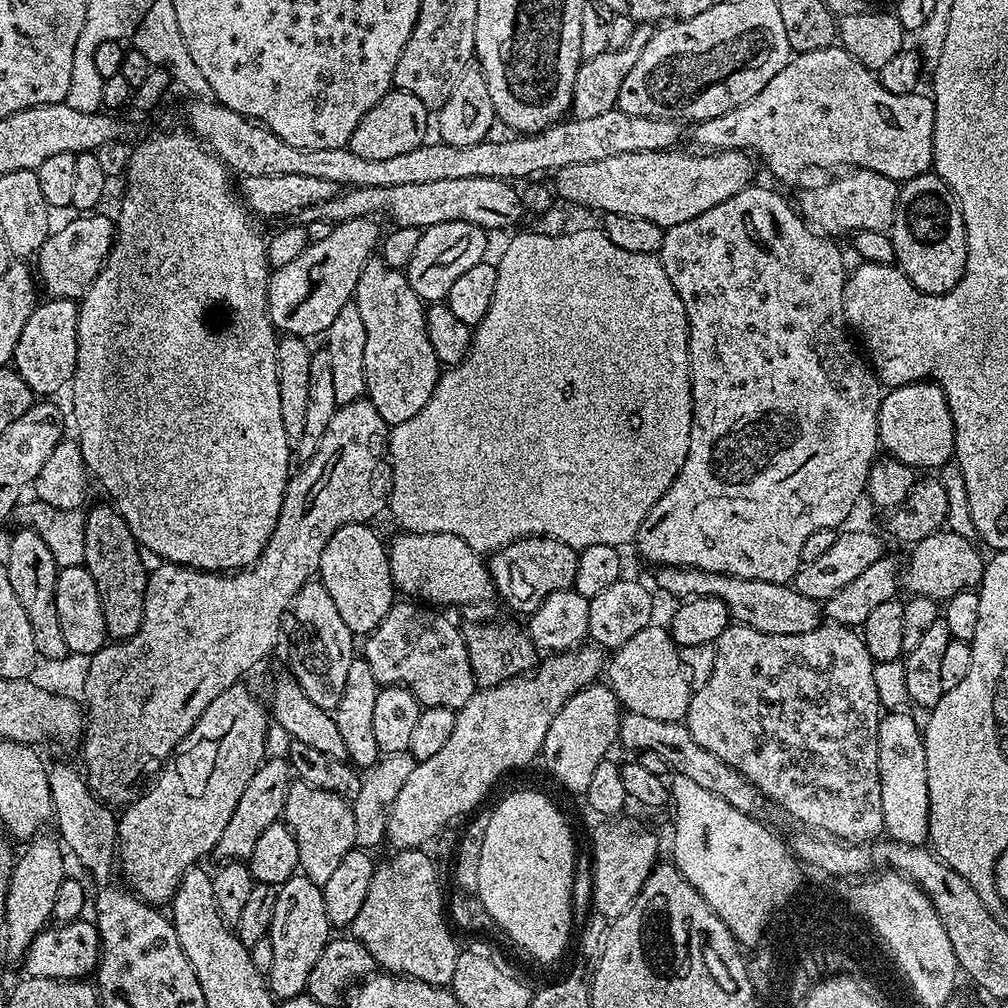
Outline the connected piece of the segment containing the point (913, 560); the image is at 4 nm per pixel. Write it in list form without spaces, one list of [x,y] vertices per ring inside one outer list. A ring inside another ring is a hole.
[[[947,530],[922,538],[922,542],[911,545],[908,564],[906,560],[903,565],[903,587],[908,587],[912,596],[925,596],[937,602],[946,602],[959,592],[979,589],[986,560],[980,557],[976,546],[973,541]]]

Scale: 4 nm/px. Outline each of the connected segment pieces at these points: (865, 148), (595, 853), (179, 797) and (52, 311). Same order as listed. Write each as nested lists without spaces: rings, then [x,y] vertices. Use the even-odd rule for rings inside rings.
[[[833,46],[831,48],[793,55],[788,65],[782,70],[778,70],[778,74],[774,74],[774,78],[770,78],[770,82],[766,82],[766,86],[762,86],[762,90],[758,90],[758,94],[754,94],[754,98],[750,98],[750,102],[742,102],[742,106],[738,106],[718,118],[699,121],[693,127],[696,129],[693,130],[692,136],[700,143],[697,145],[704,150],[751,150],[759,157],[762,164],[762,159],[764,159],[765,166],[780,180],[796,180],[799,178],[800,172],[806,171],[807,168],[836,168],[835,170],[840,170],[847,166],[849,169],[865,168],[866,170],[874,170],[886,178],[903,182],[932,168],[932,155],[934,154],[934,110],[936,107],[931,95],[924,93],[923,96],[922,92],[917,90],[910,94],[890,94],[890,90],[886,90],[886,86],[880,84],[877,73],[873,69],[862,66],[862,62],[855,60],[843,46]]]
[[[620,822],[601,823],[604,825],[593,834],[590,850],[594,912],[608,922],[630,910],[653,868],[657,867],[656,855],[660,852],[660,844],[654,833],[647,832],[644,828],[635,828],[632,824],[616,823]]]
[[[241,682],[230,686],[226,690],[222,690],[222,694],[218,694],[218,698],[214,698],[214,702],[210,702],[210,706],[206,706],[206,710],[202,714],[202,718],[198,718],[198,722],[190,730],[190,734],[186,734],[186,738],[180,743],[179,748],[172,753],[164,762],[163,768],[156,773],[154,779],[141,791],[140,795],[127,805],[119,813],[118,823],[116,825],[116,834],[118,837],[118,868],[124,871],[123,883],[135,895],[139,896],[145,904],[153,906],[164,906],[171,901],[176,895],[180,880],[190,871],[191,868],[197,867],[201,863],[203,856],[211,857],[218,846],[218,838],[222,838],[222,830],[226,830],[226,825],[230,823],[230,817],[234,814],[234,806],[238,806],[238,798],[242,798],[242,794],[246,791],[246,782],[250,782],[250,778],[254,778],[254,774],[260,769],[260,765],[266,759],[264,747],[268,744],[268,724],[270,728],[270,712],[264,704],[247,688],[247,683]]]
[[[53,300],[37,303],[36,309],[26,318],[22,335],[12,355],[16,373],[30,386],[30,390],[40,398],[52,398],[55,392],[69,387],[76,369],[78,358],[78,318],[80,310],[77,301]]]

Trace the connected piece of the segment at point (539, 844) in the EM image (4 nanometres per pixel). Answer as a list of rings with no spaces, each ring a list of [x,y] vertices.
[[[512,792],[491,811],[482,862],[478,867],[478,897],[500,932],[504,931],[526,955],[548,964],[567,950],[568,935],[574,932],[572,878],[578,850],[572,841],[572,828],[564,821],[563,814],[540,792]]]

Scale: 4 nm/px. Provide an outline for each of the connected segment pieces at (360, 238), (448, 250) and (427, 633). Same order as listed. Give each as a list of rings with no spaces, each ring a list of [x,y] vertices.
[[[354,218],[341,224],[332,225],[330,234],[322,238],[322,242],[309,242],[306,250],[294,258],[294,262],[286,262],[286,266],[275,269],[268,278],[268,316],[272,319],[272,325],[277,333],[286,336],[299,336],[301,338],[313,338],[319,334],[327,333],[330,322],[338,318],[338,310],[342,306],[353,303],[358,278],[362,278],[362,266],[366,266],[368,260],[373,259],[375,250],[382,240],[382,231],[375,219]]]
[[[442,222],[438,226],[430,226],[421,231],[418,238],[418,247],[414,249],[414,258],[410,258],[406,275],[414,294],[418,294],[425,302],[440,302],[445,299],[454,286],[454,281],[459,278],[470,266],[481,263],[485,259],[484,251],[488,248],[489,233],[483,228],[474,226],[470,222]]]
[[[420,602],[393,603],[392,609],[386,614],[380,625],[367,633],[362,658],[374,673],[376,683],[381,686],[399,686],[408,688],[418,698],[424,708],[442,706],[459,710],[471,696],[478,691],[474,670],[470,670],[470,654],[466,650],[463,631],[455,628],[443,611]]]

